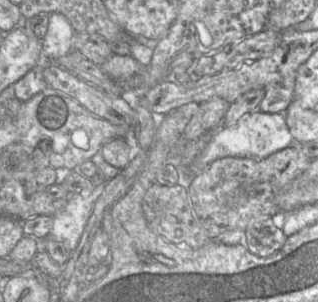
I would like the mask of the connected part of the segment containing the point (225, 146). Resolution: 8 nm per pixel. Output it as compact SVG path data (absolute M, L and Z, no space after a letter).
M254 110L242 116L235 124L227 127L221 125L213 131L211 140L191 164L191 181L217 159L224 157L264 159L291 146L294 142L284 113L265 113Z

